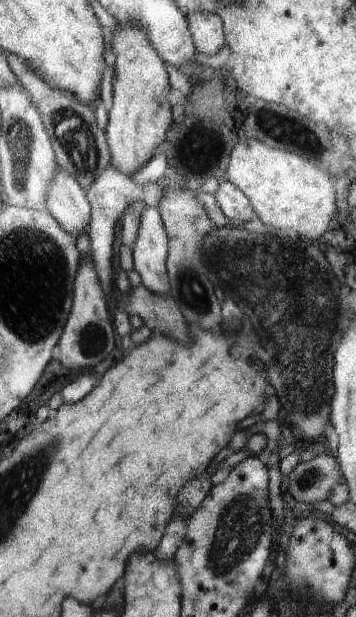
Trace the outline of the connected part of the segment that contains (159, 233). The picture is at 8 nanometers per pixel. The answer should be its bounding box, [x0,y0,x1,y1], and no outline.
[132,208,170,294]

